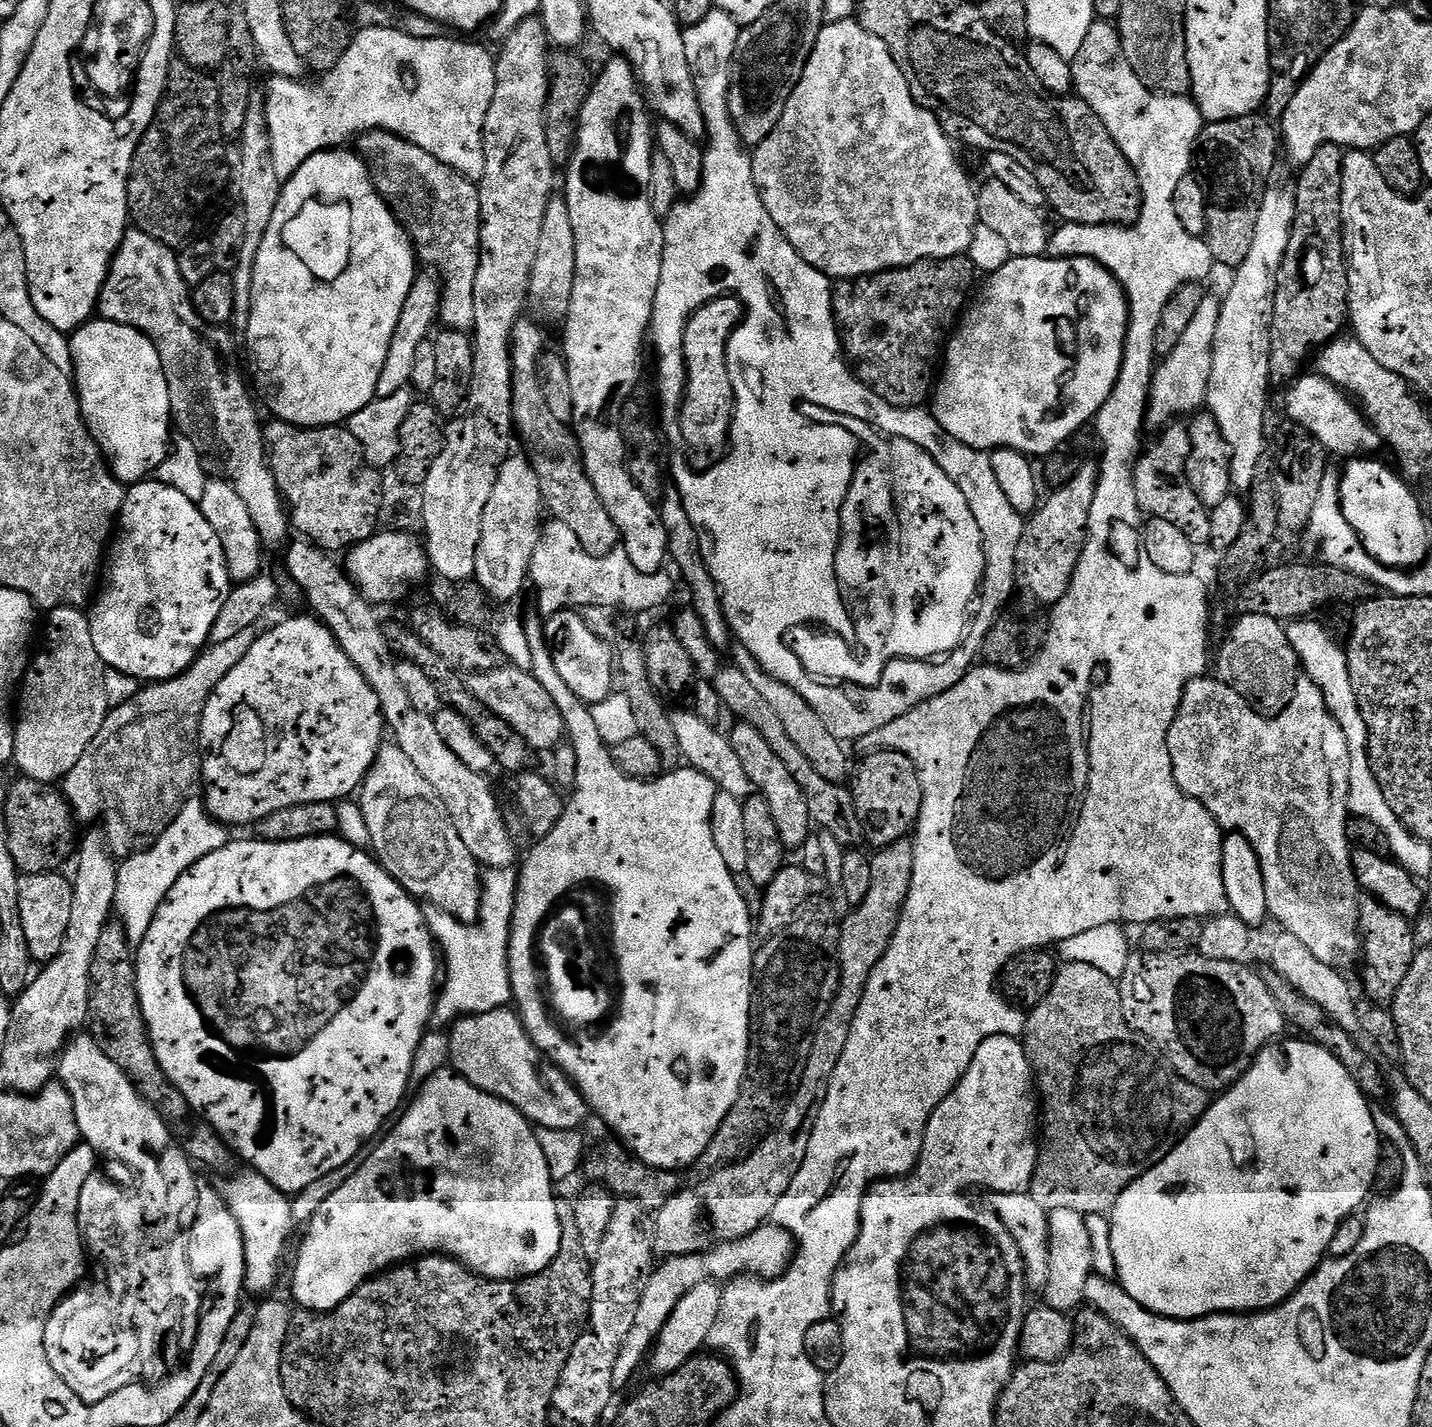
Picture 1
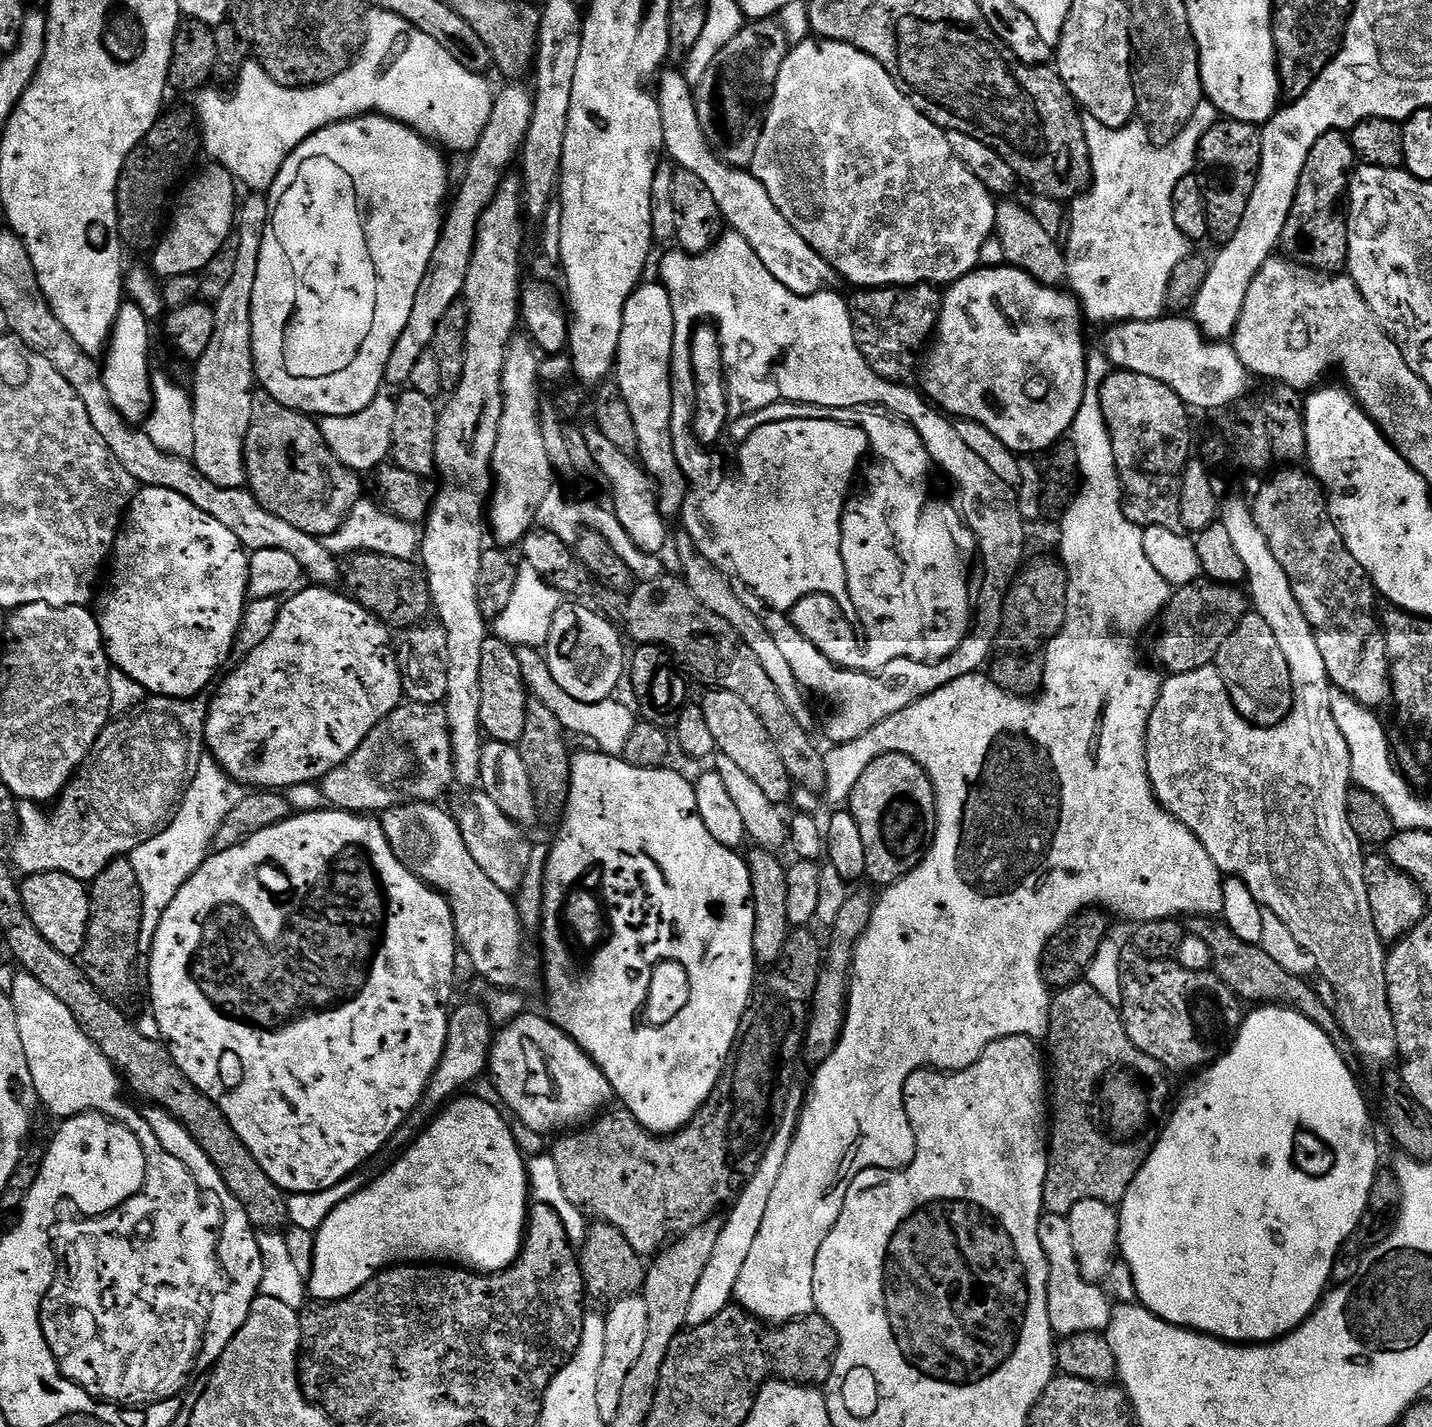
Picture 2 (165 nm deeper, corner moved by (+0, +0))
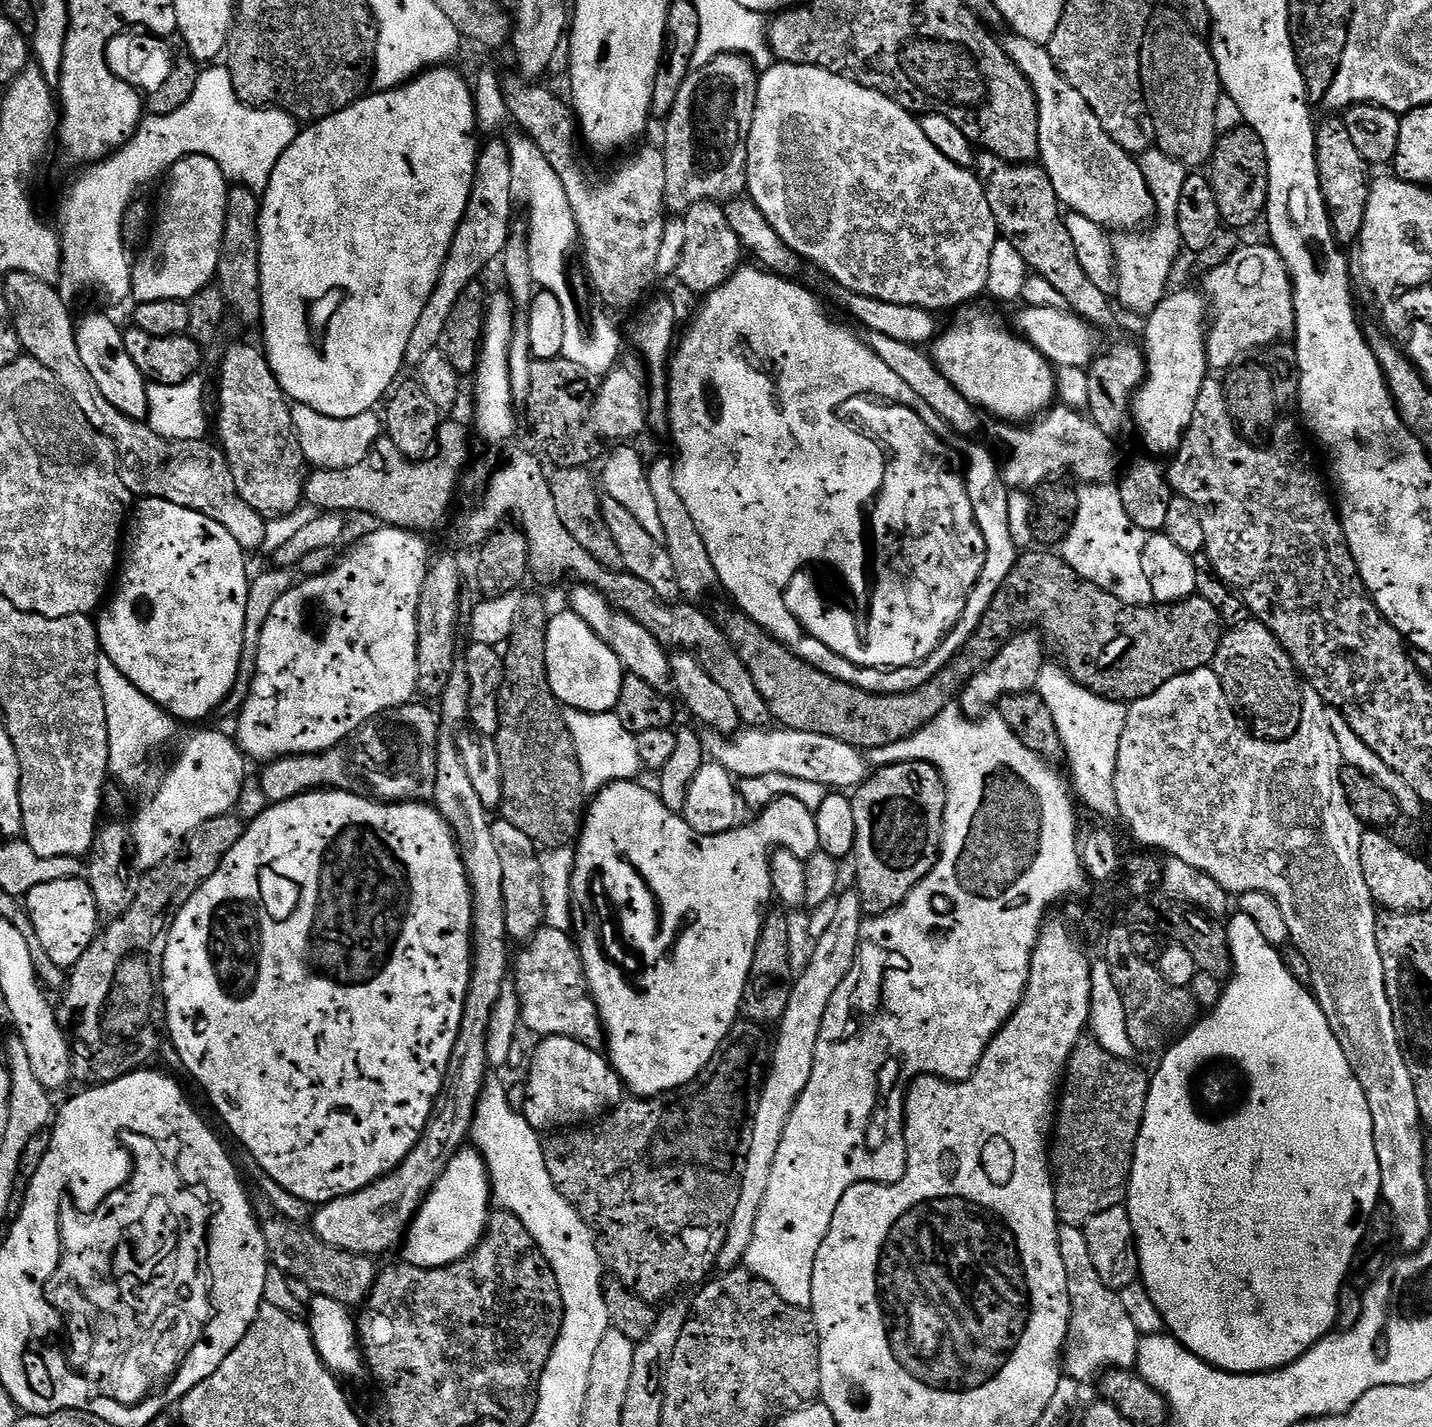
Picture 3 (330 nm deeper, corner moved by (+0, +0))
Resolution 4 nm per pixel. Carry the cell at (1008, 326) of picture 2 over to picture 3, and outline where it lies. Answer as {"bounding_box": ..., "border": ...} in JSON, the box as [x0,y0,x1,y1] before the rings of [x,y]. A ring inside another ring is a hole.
{"bounding_box":[930,307,1058,422],"border":[[[961,307],[955,313],[956,321],[945,332],[943,329],[931,345],[930,355],[938,370],[950,378],[950,382],[970,403],[975,404],[977,409],[984,411],[985,408],[990,415],[997,416],[997,421],[1022,422],[1047,411],[1058,396],[1053,365],[1033,346],[1031,340],[1018,335],[1011,327],[1008,329],[998,317],[971,308]]]}

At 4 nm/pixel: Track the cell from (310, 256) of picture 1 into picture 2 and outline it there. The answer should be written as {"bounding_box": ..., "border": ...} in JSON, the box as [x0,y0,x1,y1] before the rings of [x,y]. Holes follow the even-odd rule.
{"bounding_box":[252,114,449,418],"border":[[[365,114],[318,130],[310,138],[306,138],[306,142],[298,145],[286,158],[282,170],[278,170],[278,178],[274,178],[266,196],[270,211],[258,258],[258,278],[254,278],[252,353],[259,387],[271,394],[282,406],[313,418],[349,416],[366,410],[366,406],[370,406],[370,402],[381,395],[386,362],[390,362],[390,354],[402,330],[406,330],[406,322],[410,322],[414,298],[418,298],[418,290],[434,258],[434,246],[438,246],[440,231],[444,229],[446,201],[449,196],[448,164],[443,155],[445,153],[437,145],[418,135],[412,128],[399,124],[388,116]]]}

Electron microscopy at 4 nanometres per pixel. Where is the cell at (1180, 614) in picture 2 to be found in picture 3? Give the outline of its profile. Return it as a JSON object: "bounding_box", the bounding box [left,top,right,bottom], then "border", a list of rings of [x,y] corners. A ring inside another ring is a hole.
{"bounding_box":[718,550,1226,750],"border":[[[1028,550],[1017,555],[1016,565],[1010,570],[1010,574],[1006,574],[1006,582],[998,586],[994,602],[986,606],[986,614],[982,614],[982,622],[978,622],[978,630],[970,634],[966,646],[962,646],[959,654],[946,667],[938,670],[938,674],[931,676],[912,692],[867,692],[856,684],[847,684],[844,680],[834,678],[803,660],[795,650],[788,648],[762,626],[758,626],[758,622],[751,620],[745,612],[724,612],[718,616],[718,620],[738,658],[742,658],[742,662],[750,670],[750,678],[754,678],[758,694],[766,698],[766,706],[777,725],[799,732],[822,734],[826,738],[838,738],[838,742],[846,742],[846,746],[861,750],[890,746],[922,730],[922,726],[929,724],[946,705],[959,697],[970,678],[977,676],[995,658],[1003,641],[1028,629],[1038,633],[1047,655],[1051,659],[1053,656],[1056,659],[1053,661],[1073,680],[1107,700],[1141,700],[1166,686],[1166,682],[1211,665],[1226,628],[1220,623],[1218,610],[1210,606],[1206,598],[1195,595],[1173,604],[1127,604],[1102,586],[1082,578],[1082,574],[1078,574],[1064,561],[1063,555],[1056,553],[1055,556],[1052,553],[1055,551],[1052,550],[1034,551]]]}

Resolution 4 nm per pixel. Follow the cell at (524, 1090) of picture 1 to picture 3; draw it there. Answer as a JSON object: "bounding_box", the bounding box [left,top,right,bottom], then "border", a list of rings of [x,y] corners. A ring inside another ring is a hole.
{"bounding_box":[522,1037,624,1134],"border":[[[543,1037],[530,1060],[528,1080],[524,1082],[522,1109],[527,1124],[546,1134],[574,1128],[610,1112],[624,1099],[623,1080],[603,1053],[590,1050],[576,1039]]]}

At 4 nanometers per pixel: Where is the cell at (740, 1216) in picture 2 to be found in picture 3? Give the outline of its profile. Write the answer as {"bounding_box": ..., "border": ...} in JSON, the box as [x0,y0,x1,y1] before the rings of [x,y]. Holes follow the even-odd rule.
{"bounding_box":[716,890,866,1270],"border":[[[855,890],[843,892],[836,896],[838,907],[835,919],[827,927],[826,934],[816,938],[817,946],[811,956],[810,966],[793,979],[790,1002],[786,1002],[786,1014],[782,1014],[778,1021],[776,1036],[774,1032],[770,1063],[760,1090],[760,1101],[752,1115],[754,1138],[750,1138],[750,1154],[746,1158],[746,1170],[740,1179],[738,1206],[734,1206],[734,1218],[730,1218],[726,1242],[716,1260],[716,1268],[720,1270],[741,1267],[754,1236],[754,1222],[758,1220],[758,1210],[762,1206],[766,1186],[770,1184],[770,1170],[774,1170],[774,1157],[778,1154],[778,1142],[782,1142],[782,1130],[786,1128],[786,1122],[802,1090],[806,1090],[810,1070],[814,1068],[814,1050],[818,1044],[818,1034],[822,1030],[822,1018],[826,1018],[826,1006],[830,1006],[834,990],[842,986],[842,978],[850,974],[854,958],[860,949],[860,928],[866,919],[860,905],[860,893]]]}

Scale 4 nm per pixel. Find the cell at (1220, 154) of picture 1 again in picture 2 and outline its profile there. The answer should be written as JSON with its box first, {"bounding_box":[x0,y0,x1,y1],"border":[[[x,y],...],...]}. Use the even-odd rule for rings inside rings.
{"bounding_box":[1198,118,1262,241],"border":[[[1224,118],[1200,139],[1198,168],[1204,171],[1202,187],[1208,202],[1208,231],[1213,241],[1232,240],[1238,226],[1242,226],[1242,217],[1246,214],[1246,206],[1250,206],[1250,194],[1254,194],[1261,166],[1262,132],[1257,125]]]}

